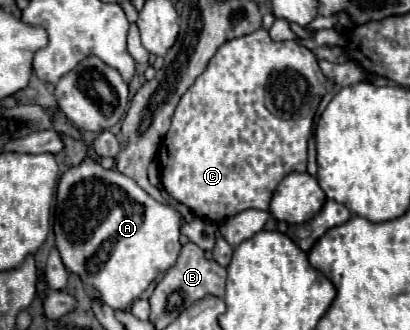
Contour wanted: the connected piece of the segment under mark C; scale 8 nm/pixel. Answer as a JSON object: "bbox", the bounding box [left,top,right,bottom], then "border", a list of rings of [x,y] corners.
{"bbox":[158,28,324,222],"border":[[[262,28],[244,38],[228,40],[180,98],[172,126],[162,140],[168,158],[166,162],[158,158],[158,166],[168,196],[212,222],[222,222],[248,208],[268,210],[278,182],[290,172],[306,172],[308,138],[324,82],[316,56],[294,40],[274,42]]]}

